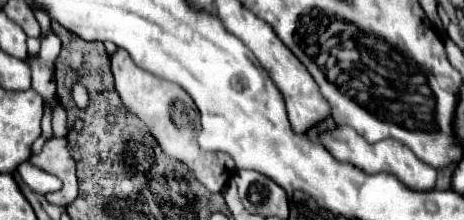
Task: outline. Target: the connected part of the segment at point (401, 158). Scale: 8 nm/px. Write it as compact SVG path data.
M335 125L333 129L325 129L319 133L319 141L329 149L329 153L341 161L349 161L353 165L357 165L359 169L363 169L365 173L391 173L395 177L399 177L407 187L411 189L417 189L417 191L427 191L427 189L433 189L435 185L435 169L429 167L427 163L419 161L415 157L415 153L411 153L403 143L395 141L395 139L385 139L385 141L379 141L375 145L367 143L365 137L361 137L359 133L355 133L355 129L351 127L345 127L345 125Z

